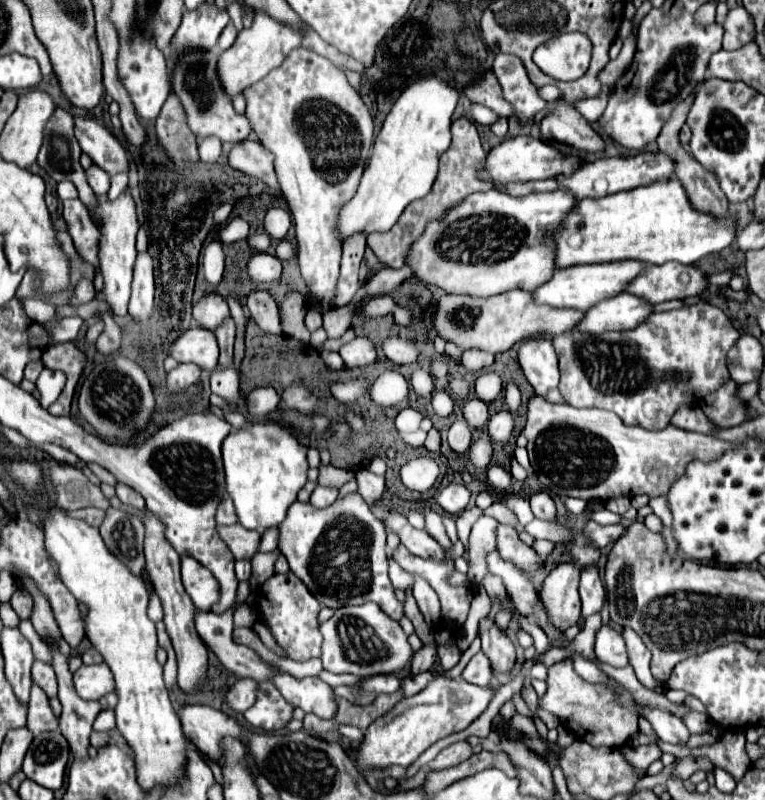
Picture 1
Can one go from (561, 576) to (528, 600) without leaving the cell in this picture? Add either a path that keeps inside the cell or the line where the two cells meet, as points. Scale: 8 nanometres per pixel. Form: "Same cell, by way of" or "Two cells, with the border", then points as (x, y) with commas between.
Two cells, with the border (538, 593), (539, 600), (542, 604), (542, 609), (544, 609), (544, 611), (547, 613), (547, 620), (557, 630), (560, 630), (564, 633)

